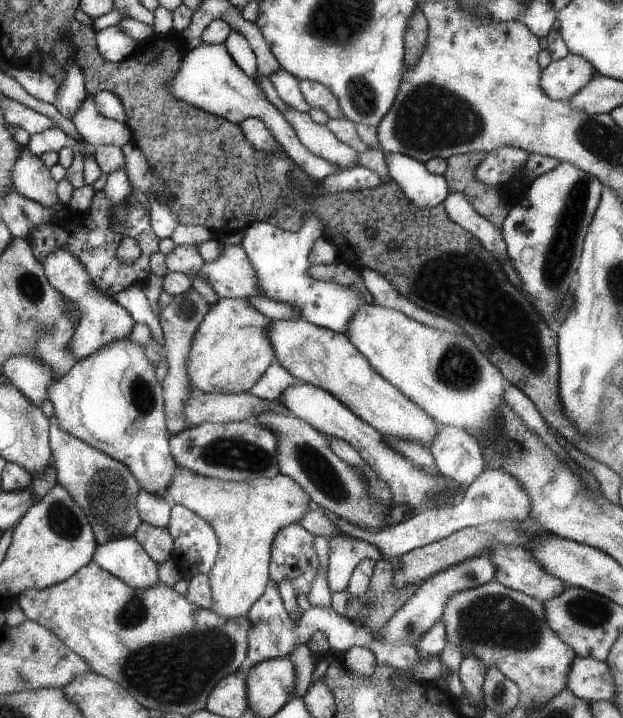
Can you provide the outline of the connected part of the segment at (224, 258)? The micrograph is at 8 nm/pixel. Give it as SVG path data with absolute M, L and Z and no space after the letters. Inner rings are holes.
M225 244L220 258L205 262L199 273L220 298L264 297L258 288L256 271L240 244Z

